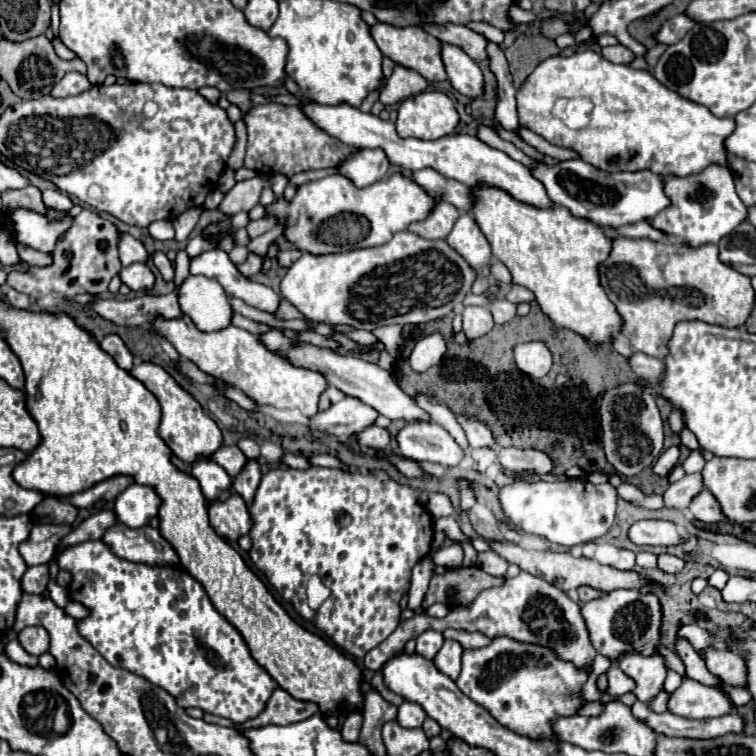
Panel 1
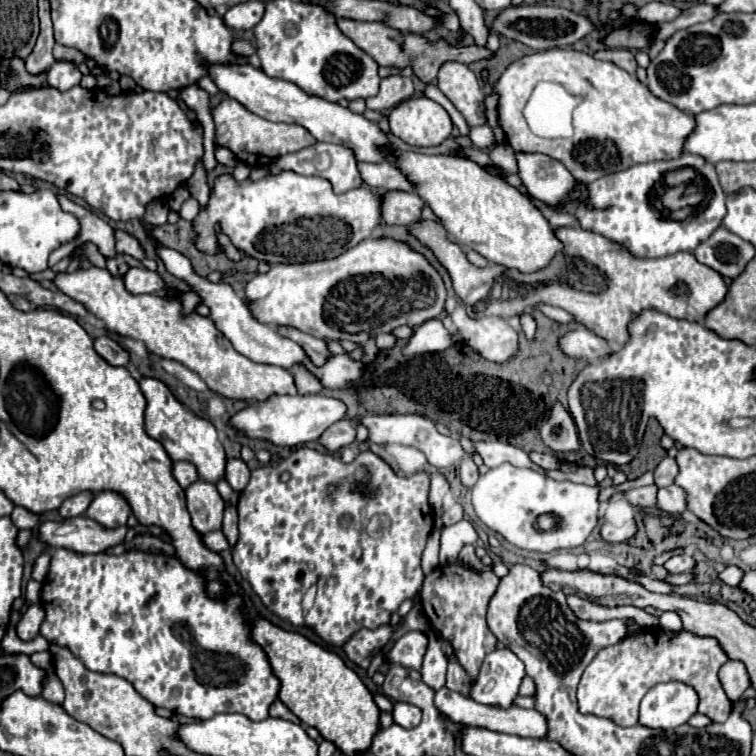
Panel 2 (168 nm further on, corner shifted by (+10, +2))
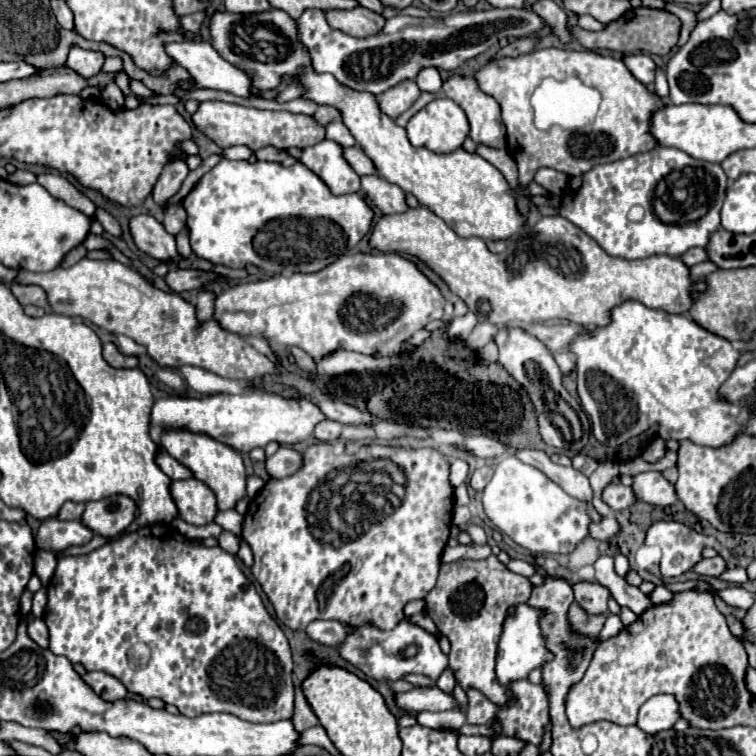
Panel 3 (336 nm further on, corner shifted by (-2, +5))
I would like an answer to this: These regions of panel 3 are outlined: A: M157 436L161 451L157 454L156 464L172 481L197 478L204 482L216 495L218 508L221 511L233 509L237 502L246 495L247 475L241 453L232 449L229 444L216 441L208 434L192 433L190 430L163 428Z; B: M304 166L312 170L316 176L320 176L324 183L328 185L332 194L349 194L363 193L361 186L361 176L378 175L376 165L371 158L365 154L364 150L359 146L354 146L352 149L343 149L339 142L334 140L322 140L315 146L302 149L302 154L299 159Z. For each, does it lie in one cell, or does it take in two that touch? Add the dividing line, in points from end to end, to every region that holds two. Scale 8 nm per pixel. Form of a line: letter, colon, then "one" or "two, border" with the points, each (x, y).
A: two, border (161, 449), (164, 449), (183, 463), (193, 476)
B: two, border (344, 149), (343, 155), (347, 163), (360, 176)

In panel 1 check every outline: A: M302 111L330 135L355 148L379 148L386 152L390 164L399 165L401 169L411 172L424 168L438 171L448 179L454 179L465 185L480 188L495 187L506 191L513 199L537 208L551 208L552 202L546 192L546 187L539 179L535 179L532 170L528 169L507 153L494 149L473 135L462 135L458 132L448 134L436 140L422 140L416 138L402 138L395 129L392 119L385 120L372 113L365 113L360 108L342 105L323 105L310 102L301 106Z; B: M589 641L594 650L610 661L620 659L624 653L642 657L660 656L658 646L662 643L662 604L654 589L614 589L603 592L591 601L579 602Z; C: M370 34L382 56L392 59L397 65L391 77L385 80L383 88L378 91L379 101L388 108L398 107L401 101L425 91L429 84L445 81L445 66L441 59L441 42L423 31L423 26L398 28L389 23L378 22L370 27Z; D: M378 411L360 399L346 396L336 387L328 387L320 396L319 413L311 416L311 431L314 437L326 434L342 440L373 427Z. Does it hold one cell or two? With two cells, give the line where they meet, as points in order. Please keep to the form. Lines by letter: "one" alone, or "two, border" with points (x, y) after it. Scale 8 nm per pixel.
A: one
B: one
C: two, border (397, 64), (413, 68), (429, 83)
D: two, border (347, 396), (337, 400), (324, 410), (319, 410)

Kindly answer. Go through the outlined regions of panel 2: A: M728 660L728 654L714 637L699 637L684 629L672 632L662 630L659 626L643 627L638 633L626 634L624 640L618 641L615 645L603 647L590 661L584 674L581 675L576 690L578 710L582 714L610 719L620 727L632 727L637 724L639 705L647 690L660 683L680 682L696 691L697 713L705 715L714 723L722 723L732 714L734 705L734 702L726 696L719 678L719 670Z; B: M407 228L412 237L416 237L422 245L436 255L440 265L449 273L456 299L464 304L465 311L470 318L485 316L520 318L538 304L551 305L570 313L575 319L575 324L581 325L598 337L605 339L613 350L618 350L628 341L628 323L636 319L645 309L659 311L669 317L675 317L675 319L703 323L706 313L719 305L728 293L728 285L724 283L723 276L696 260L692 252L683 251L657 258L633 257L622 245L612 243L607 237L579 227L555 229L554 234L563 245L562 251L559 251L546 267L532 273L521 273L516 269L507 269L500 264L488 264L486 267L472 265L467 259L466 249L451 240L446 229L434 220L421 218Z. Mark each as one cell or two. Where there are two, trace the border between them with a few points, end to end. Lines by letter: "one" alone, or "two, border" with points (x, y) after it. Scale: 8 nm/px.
A: one
B: one

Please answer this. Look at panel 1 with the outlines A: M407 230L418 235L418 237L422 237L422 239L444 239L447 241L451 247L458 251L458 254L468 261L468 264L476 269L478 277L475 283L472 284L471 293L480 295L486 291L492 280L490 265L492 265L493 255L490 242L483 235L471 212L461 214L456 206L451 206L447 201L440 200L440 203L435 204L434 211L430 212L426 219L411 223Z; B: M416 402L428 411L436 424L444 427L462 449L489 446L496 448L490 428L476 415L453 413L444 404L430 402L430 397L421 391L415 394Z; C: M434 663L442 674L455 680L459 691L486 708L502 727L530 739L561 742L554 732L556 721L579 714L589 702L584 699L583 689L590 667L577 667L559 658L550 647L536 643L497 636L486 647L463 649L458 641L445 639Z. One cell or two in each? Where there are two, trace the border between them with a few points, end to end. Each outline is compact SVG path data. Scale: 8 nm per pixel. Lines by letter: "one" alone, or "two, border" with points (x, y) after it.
A: two, border (461, 214), (456, 219), (445, 240)
B: two, border (455, 414), (453, 416), (461, 426), (469, 446)
C: two, border (464, 649), (460, 658), (460, 670), (455, 680)

